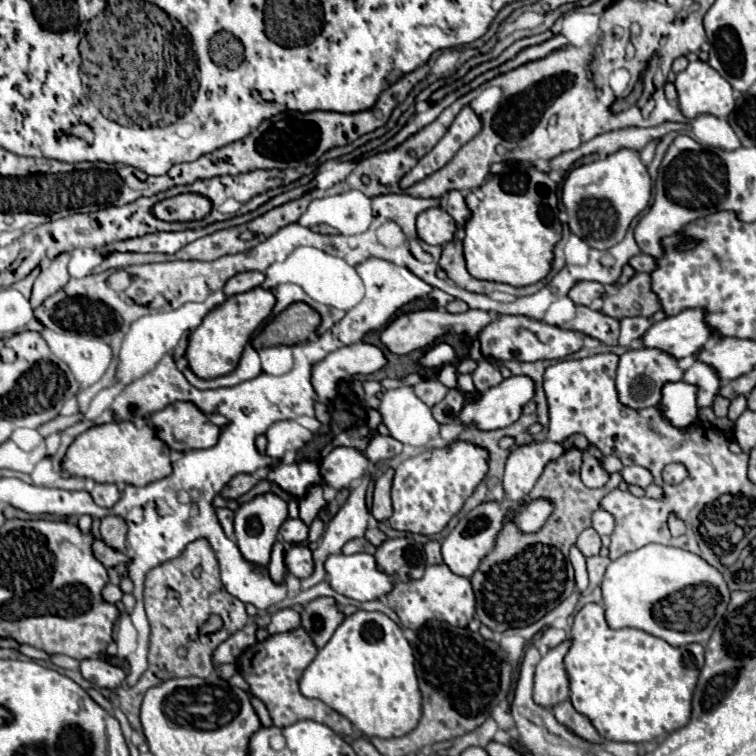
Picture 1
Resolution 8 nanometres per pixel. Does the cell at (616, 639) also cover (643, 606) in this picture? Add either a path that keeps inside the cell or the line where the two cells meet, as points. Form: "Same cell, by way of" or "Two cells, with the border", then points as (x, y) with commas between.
Two cells, with the border (603, 603), (606, 620), (610, 628), (637, 628), (652, 634), (652, 636), (658, 636), (658, 638), (666, 640), (672, 646), (681, 647)

